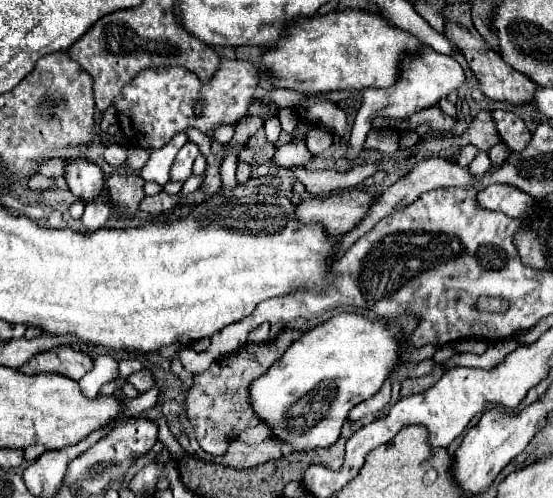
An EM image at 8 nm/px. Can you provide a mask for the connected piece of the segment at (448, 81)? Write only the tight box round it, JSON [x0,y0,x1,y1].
[346,45,466,159]

